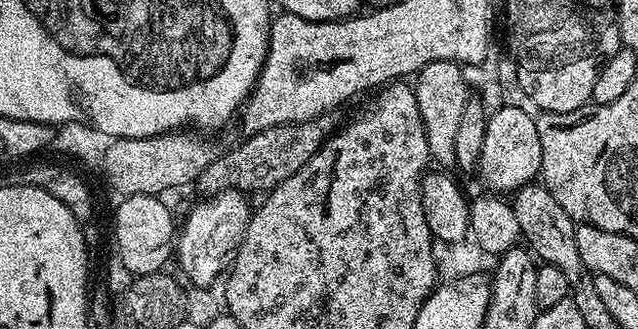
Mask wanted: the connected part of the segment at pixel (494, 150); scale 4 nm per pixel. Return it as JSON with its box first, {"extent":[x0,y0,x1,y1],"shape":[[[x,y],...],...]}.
{"extent":[477,105,541,195],"shape":[[[507,105],[494,110],[487,119],[477,177],[491,188],[488,190],[499,195],[511,195],[522,185],[532,184],[540,176],[540,167],[541,139],[537,135],[535,117]]]}

